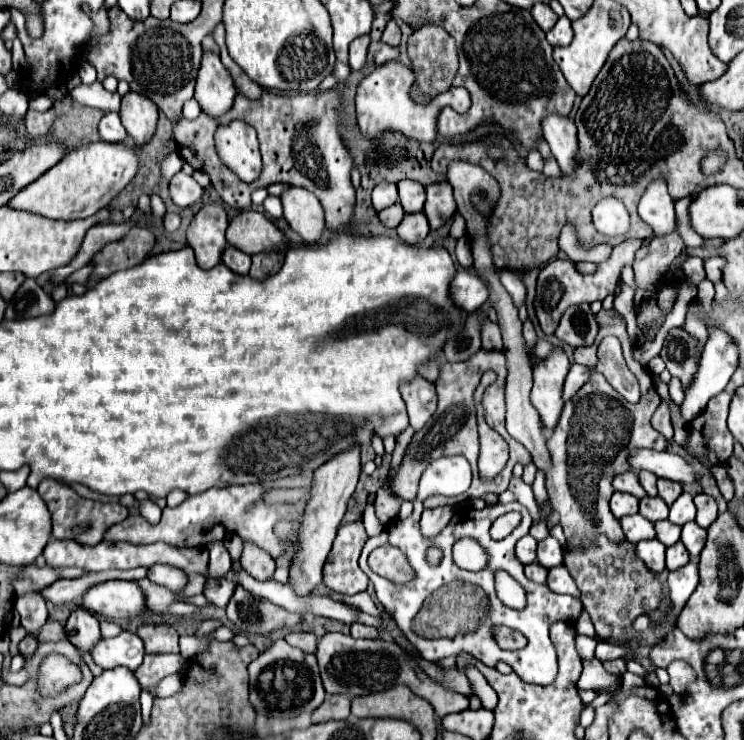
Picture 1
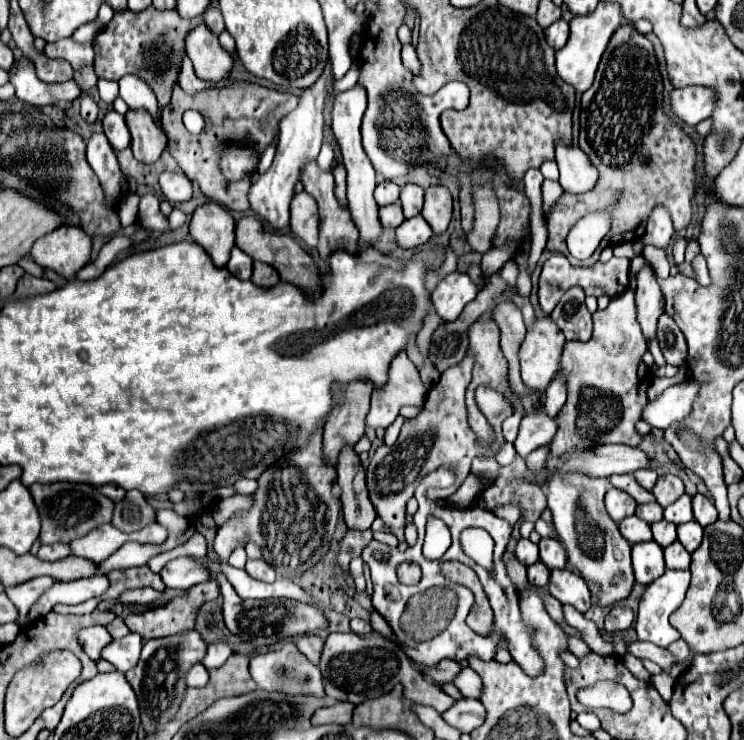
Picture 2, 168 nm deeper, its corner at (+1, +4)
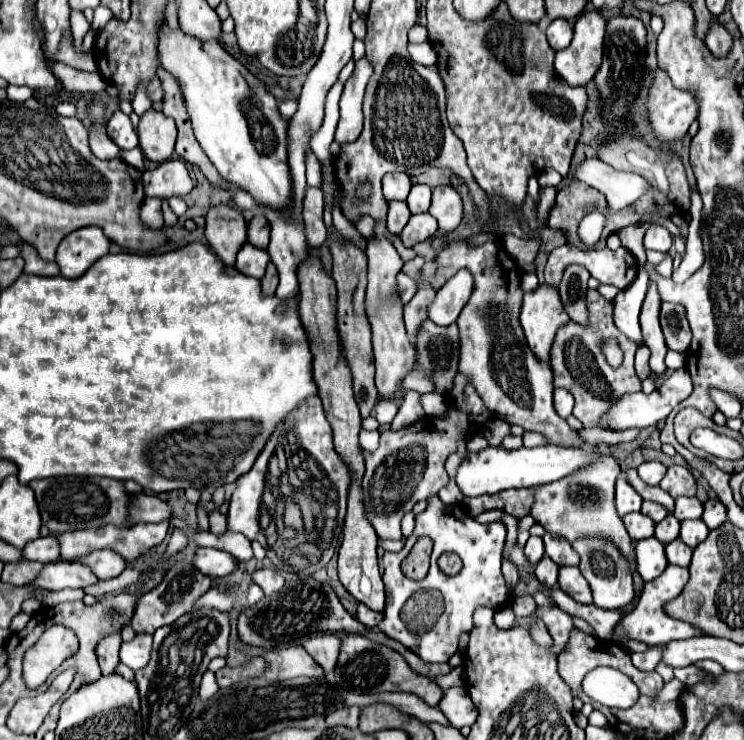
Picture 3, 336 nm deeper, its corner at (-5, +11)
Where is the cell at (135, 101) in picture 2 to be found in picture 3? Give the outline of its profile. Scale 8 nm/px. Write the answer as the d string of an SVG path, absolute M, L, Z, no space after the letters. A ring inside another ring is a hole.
M139 82L137 84L137 92L133 96L133 110L137 112L137 116L141 116L149 108L151 108L151 98L147 94L147 86L145 86L145 82Z

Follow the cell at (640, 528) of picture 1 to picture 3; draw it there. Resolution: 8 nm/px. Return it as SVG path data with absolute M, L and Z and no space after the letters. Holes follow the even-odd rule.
M631 512L631 514L623 516L623 522L625 522L625 528L627 528L631 540L635 540L635 542L653 536L655 522L651 518L647 518L645 514L641 514L641 512Z

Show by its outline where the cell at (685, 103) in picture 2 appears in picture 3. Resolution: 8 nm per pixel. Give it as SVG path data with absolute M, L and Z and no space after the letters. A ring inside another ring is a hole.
M663 70L655 72L647 108L655 134L665 142L681 138L699 114L697 100L689 92L675 88Z

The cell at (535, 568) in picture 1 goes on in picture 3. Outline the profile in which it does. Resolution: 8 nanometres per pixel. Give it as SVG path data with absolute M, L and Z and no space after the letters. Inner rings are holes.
M543 556L535 566L535 576L539 578L541 584L545 584L547 588L553 588L557 586L557 570L559 566L553 560L549 560L549 556Z

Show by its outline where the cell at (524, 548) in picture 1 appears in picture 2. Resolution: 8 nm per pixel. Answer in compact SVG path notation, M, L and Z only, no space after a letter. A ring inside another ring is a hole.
M519 539L517 547L515 547L515 555L521 563L525 565L533 565L539 561L539 549L535 543L531 543L529 539Z

